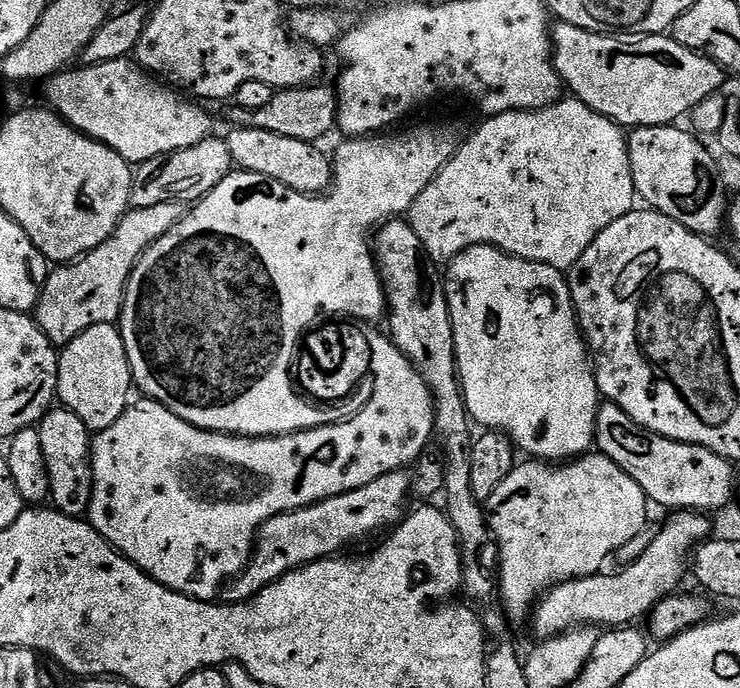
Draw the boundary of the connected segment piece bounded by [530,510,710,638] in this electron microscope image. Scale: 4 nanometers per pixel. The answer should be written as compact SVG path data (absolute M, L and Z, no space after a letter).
M676 510L669 516L672 517L661 523L658 536L646 552L633 564L621 567L617 576L584 576L548 589L530 617L530 625L537 632L537 637L558 636L577 626L603 626L608 630L622 628L642 616L647 617L658 602L673 595L679 589L677 587L684 572L689 571L690 557L696 545L709 539L710 532L707 515Z

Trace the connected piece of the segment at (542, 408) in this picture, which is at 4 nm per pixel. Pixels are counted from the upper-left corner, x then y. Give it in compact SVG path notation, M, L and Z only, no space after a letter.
M489 244L470 246L462 250L452 260L447 261L443 273L444 293L448 299L448 309L454 330L454 350L456 351L456 371L460 378L460 389L466 402L469 417L484 430L499 430L505 433L517 449L520 448L528 458L545 462L567 462L577 456L585 455L593 447L596 439L596 415L602 403L600 387L596 384L596 373L576 319L576 310L572 306L572 295L568 289L565 273L558 268L551 268L538 262L523 260L506 254Z

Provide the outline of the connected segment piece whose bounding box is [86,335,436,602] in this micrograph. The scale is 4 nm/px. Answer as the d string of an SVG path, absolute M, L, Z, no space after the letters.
M387 335L384 336L372 336L370 340L370 351L372 353L372 366L370 369L370 378L374 382L374 390L370 394L370 402L366 402L366 406L360 412L355 412L352 416L349 416L347 420L339 420L337 424L324 424L321 428L307 428L305 432L290 432L286 436L279 438L274 436L230 436L227 432L208 432L205 428L199 428L194 426L190 422L186 422L182 418L178 418L178 414L174 414L166 406L162 406L156 400L150 400L147 398L140 398L140 401L129 403L128 409L122 414L122 418L118 418L118 422L114 422L114 426L106 426L106 430L95 433L92 441L92 497L90 498L90 506L86 513L86 519L89 524L92 525L92 529L98 534L102 534L102 538L107 540L113 548L116 549L120 555L125 556L134 566L138 566L147 576L152 580L157 580L162 586L166 586L172 592L181 592L183 596L192 596L195 600L206 600L209 602L215 601L217 597L221 595L222 589L233 578L240 575L245 568L248 567L248 561L252 558L252 549L254 547L254 541L259 533L261 526L265 521L269 520L271 516L280 516L283 512L293 512L299 508L305 508L311 504L317 504L322 502L326 498L334 498L338 494L346 494L350 490L355 488L361 488L366 486L366 482L374 482L374 478L382 478L382 474L390 474L397 471L401 466L408 466L404 464L412 464L420 455L424 452L424 447L428 444L428 439L431 441L435 431L436 411L432 405L432 391L426 386L426 382L422 378L422 374L418 374L418 370L414 370L414 366L405 358L402 354L402 350L398 350L396 345L392 343L391 339Z

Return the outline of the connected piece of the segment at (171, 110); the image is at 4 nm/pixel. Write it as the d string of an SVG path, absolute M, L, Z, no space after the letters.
M128 58L72 66L47 77L45 84L48 85L44 96L51 111L82 134L113 148L133 166L198 146L198 142L213 135L212 120L204 109L207 107L161 82Z

